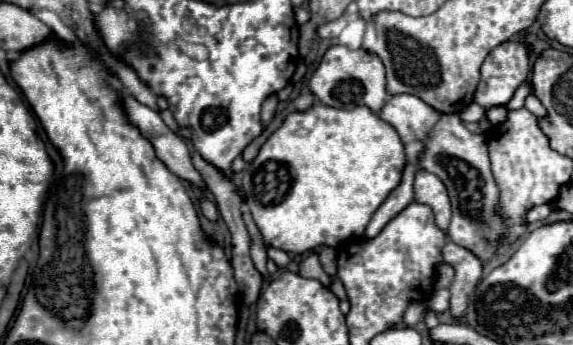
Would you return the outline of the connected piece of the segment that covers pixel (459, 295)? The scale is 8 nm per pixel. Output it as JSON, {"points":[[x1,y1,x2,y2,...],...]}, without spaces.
{"points":[[444,247,442,257,456,271,454,281,450,283,450,311,456,317,462,317,468,307,468,297,482,277,484,263,466,247]]}

